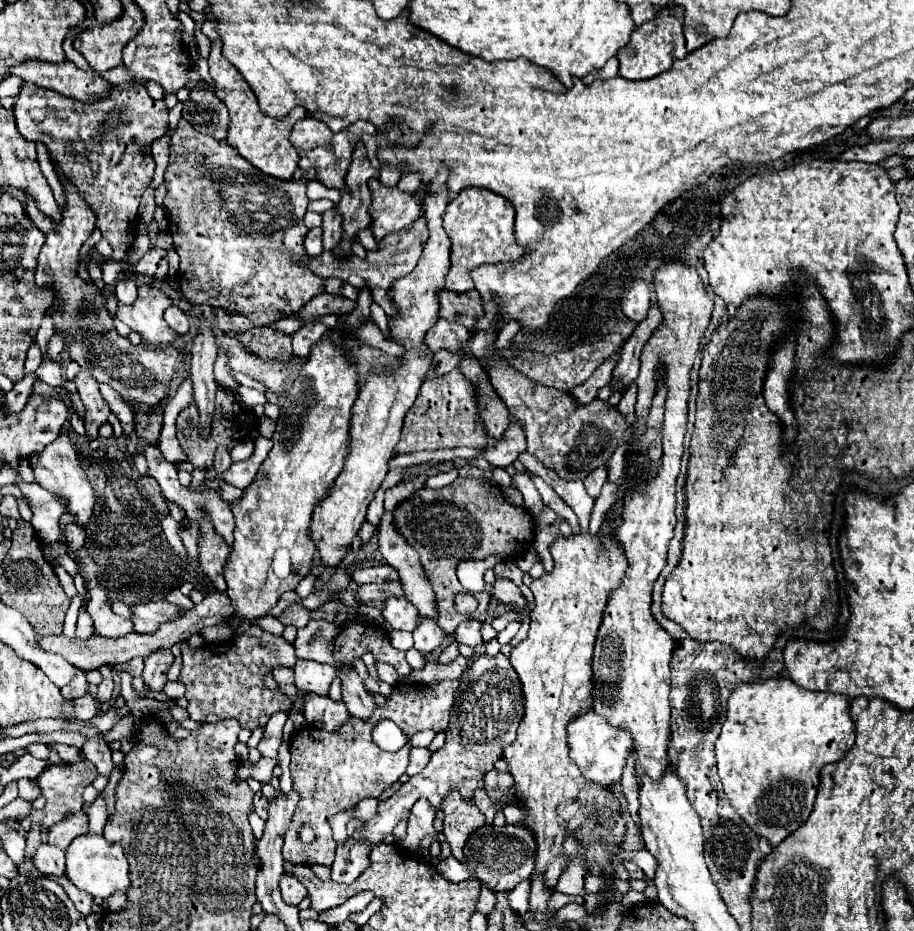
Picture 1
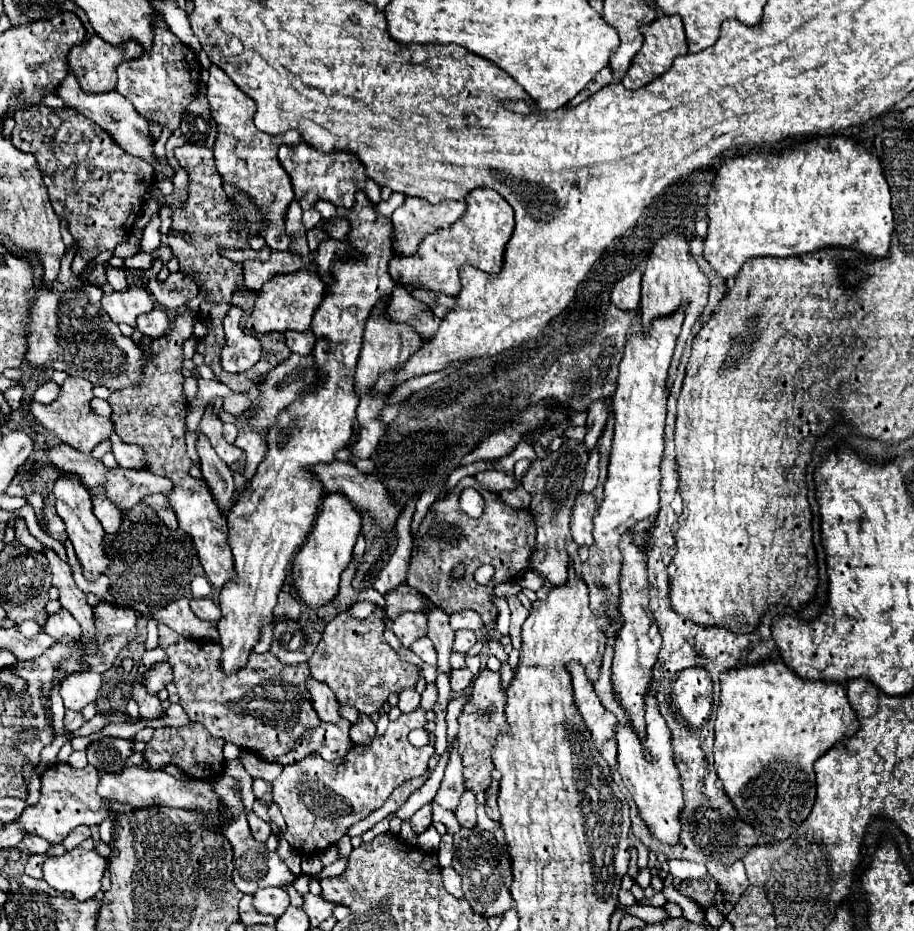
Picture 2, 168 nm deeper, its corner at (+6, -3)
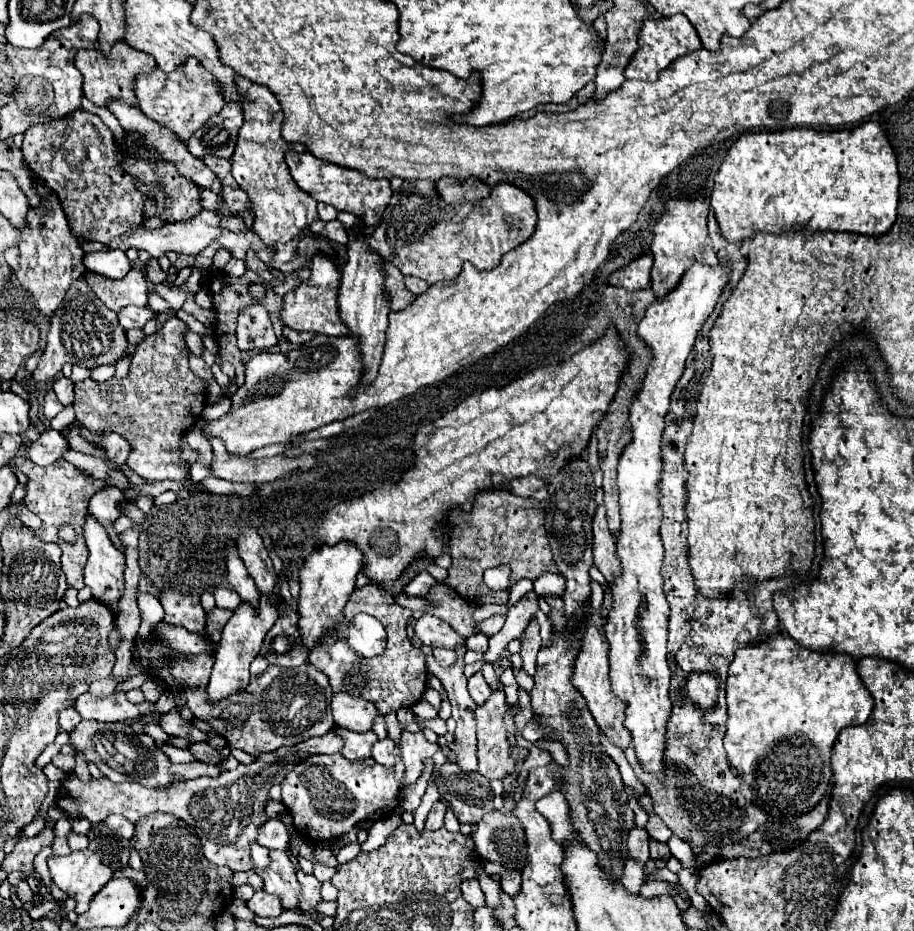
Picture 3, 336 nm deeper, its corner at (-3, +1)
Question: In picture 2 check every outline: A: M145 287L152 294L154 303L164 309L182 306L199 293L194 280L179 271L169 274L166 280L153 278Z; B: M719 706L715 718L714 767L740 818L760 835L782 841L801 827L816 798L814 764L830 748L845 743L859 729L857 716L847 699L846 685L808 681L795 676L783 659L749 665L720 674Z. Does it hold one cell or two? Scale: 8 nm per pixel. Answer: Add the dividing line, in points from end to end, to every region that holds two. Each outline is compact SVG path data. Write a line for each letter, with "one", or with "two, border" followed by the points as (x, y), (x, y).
A: one
B: one

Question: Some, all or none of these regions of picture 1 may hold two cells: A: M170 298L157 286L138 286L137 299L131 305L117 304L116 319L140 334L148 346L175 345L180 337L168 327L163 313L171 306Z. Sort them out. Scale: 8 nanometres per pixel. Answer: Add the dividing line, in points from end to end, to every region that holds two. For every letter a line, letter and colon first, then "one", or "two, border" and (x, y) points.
A: one

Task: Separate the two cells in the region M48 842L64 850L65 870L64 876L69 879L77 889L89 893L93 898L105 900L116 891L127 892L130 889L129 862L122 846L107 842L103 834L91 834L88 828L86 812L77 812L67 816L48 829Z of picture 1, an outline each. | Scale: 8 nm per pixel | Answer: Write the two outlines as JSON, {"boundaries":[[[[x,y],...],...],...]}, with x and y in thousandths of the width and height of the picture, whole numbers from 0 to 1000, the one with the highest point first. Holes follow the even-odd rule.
{"boundaries":[[[[84,872],[53,890],[53,904],[72,913],[82,899],[96,897],[96,895],[98,894],[94,872]]],[[[113,896],[88,897],[82,899],[75,910],[70,913],[71,934],[70,941],[75,944],[84,955],[97,959],[102,965],[115,967],[127,957],[139,958],[142,955],[141,926],[133,909],[117,904]]]]}

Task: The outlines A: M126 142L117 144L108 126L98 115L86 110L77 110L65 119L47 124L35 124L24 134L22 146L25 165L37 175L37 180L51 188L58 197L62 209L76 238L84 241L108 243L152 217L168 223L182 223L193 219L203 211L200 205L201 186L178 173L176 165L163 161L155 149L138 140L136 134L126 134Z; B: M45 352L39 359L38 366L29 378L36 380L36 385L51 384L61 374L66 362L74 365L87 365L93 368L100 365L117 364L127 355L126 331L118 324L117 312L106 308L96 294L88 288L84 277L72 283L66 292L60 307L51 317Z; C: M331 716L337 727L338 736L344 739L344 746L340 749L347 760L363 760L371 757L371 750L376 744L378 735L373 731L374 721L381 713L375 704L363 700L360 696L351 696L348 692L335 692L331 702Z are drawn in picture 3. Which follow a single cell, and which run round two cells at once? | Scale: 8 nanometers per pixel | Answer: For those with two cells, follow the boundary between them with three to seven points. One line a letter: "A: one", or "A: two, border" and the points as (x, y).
A: two, border (117, 144), (121, 153), (120, 161), (143, 199), (143, 219)
B: one
C: two, border (337, 727), (357, 732), (372, 731)

